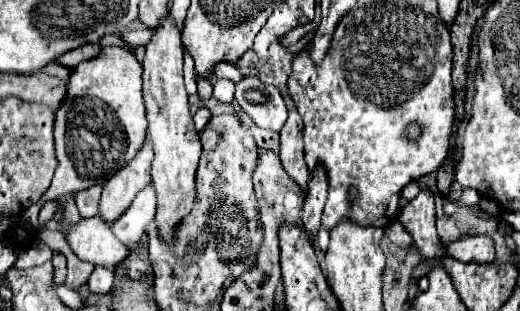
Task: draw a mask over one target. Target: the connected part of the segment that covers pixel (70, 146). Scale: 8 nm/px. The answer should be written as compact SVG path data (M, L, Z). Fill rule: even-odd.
M104 47L96 59L84 61L72 69L68 89L70 93L66 103L58 109L54 123L58 159L56 175L46 195L22 215L30 231L38 229L38 211L44 201L108 181L124 167L124 163L136 157L146 139L148 121L142 101L142 65L132 51L122 47Z

